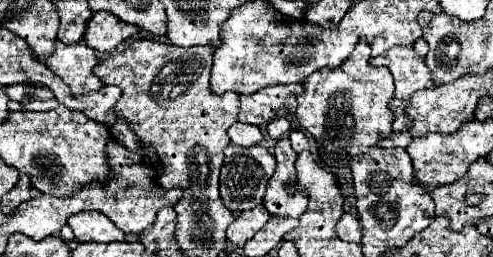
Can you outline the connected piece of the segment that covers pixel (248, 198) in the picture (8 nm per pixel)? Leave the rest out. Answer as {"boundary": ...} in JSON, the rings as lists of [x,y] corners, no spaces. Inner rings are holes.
{"boundary":[[[230,144],[224,152],[224,164],[222,164],[222,170],[220,170],[220,196],[222,196],[222,202],[234,214],[262,204],[266,184],[268,184],[270,176],[274,174],[274,168],[276,168],[276,160],[264,146],[256,144],[256,146],[244,148],[244,146]]]}

